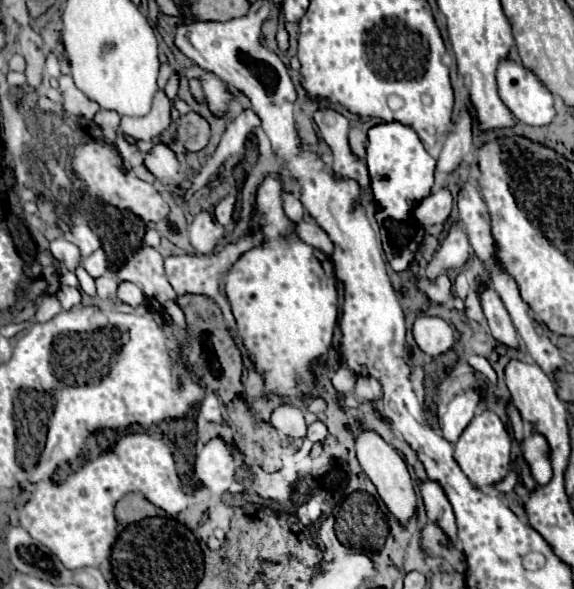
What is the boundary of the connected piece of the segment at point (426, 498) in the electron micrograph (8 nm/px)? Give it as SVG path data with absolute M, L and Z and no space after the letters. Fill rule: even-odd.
M424 481L422 483L422 501L426 507L426 515L430 521L434 521L450 539L450 545L456 547L456 519L452 505L448 503L444 489L436 481Z

